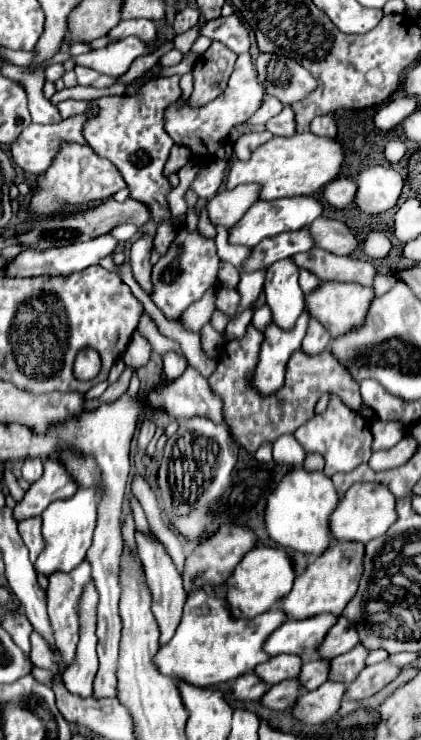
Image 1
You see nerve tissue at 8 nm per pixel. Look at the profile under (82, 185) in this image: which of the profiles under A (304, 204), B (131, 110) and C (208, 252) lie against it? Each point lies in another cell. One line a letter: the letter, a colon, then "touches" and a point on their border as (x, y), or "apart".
A: apart
B: touches (109, 161)
C: apart

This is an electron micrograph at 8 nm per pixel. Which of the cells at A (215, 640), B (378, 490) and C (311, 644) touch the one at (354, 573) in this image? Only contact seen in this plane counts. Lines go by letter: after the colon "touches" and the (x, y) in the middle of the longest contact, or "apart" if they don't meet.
A: touches (283, 613)
B: touches (351, 541)
C: touches (314, 615)

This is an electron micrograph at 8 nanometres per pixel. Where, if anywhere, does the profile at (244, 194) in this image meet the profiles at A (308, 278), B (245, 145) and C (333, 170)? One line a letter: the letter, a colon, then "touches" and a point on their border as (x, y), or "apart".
A: apart
B: apart
C: touches (249, 183)

